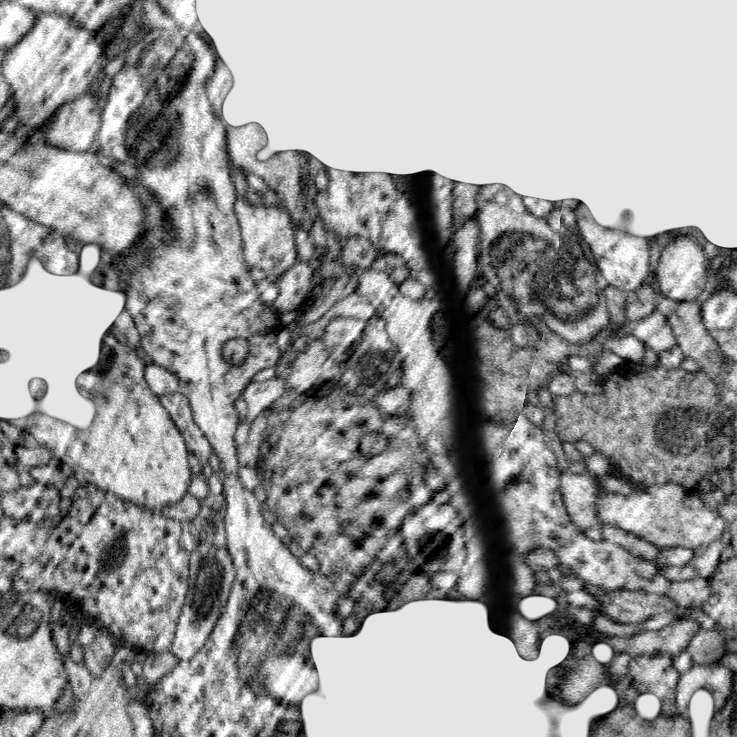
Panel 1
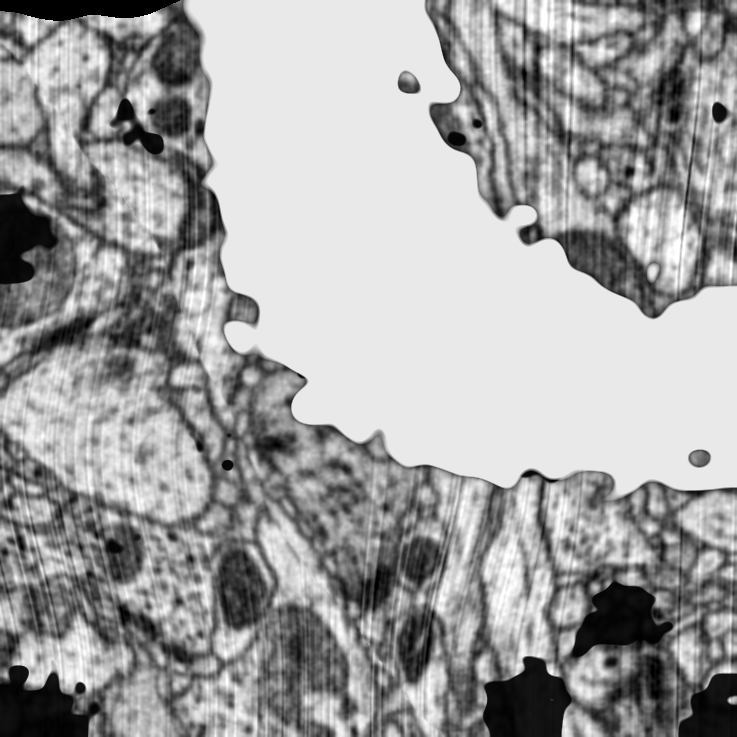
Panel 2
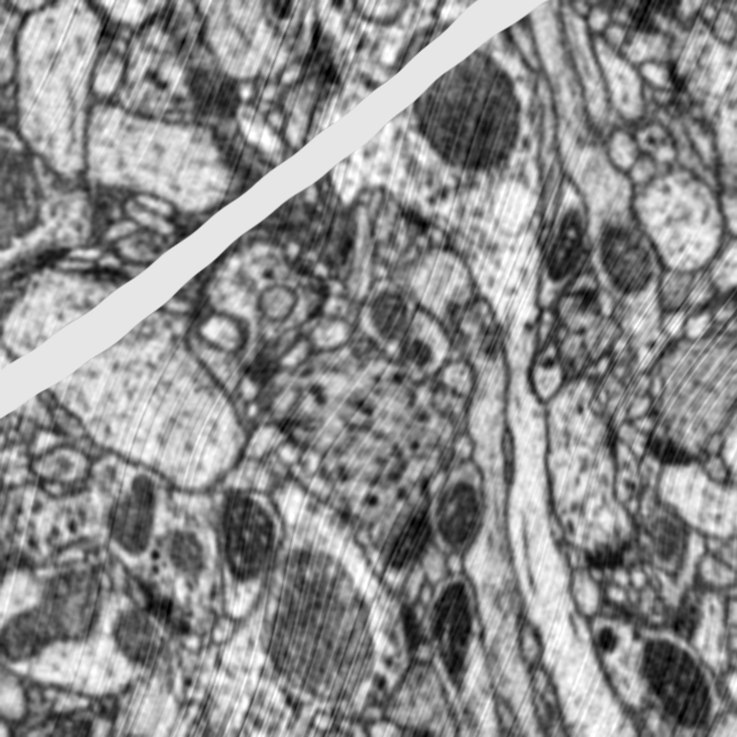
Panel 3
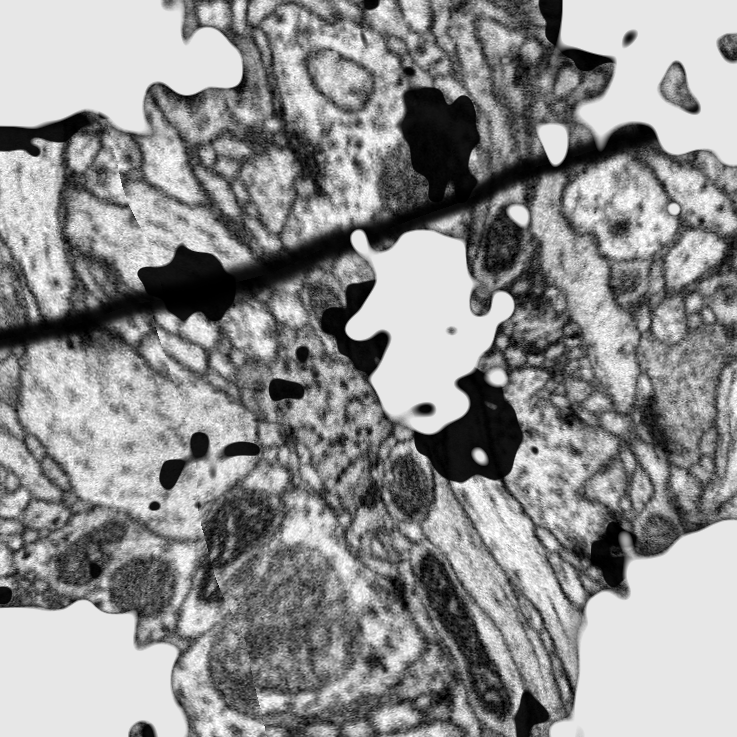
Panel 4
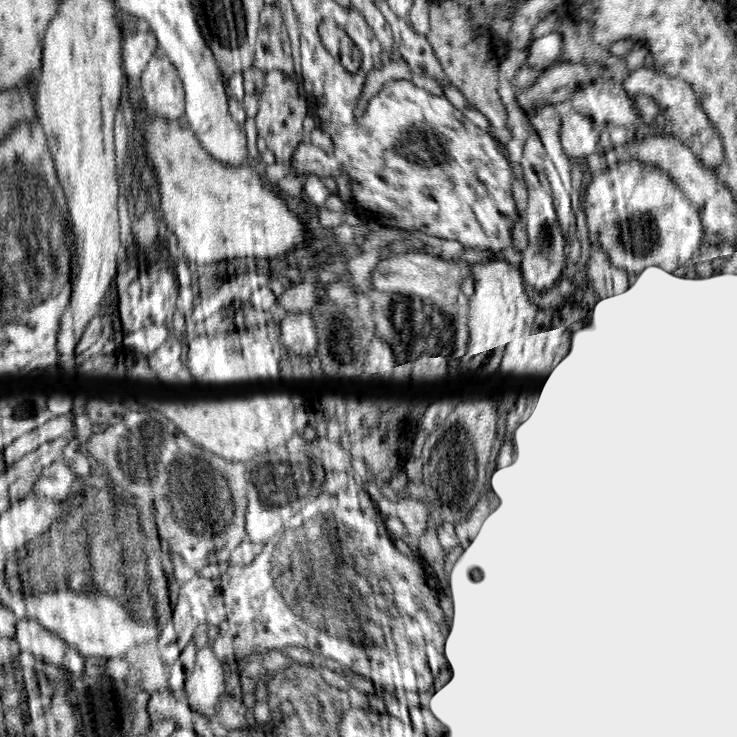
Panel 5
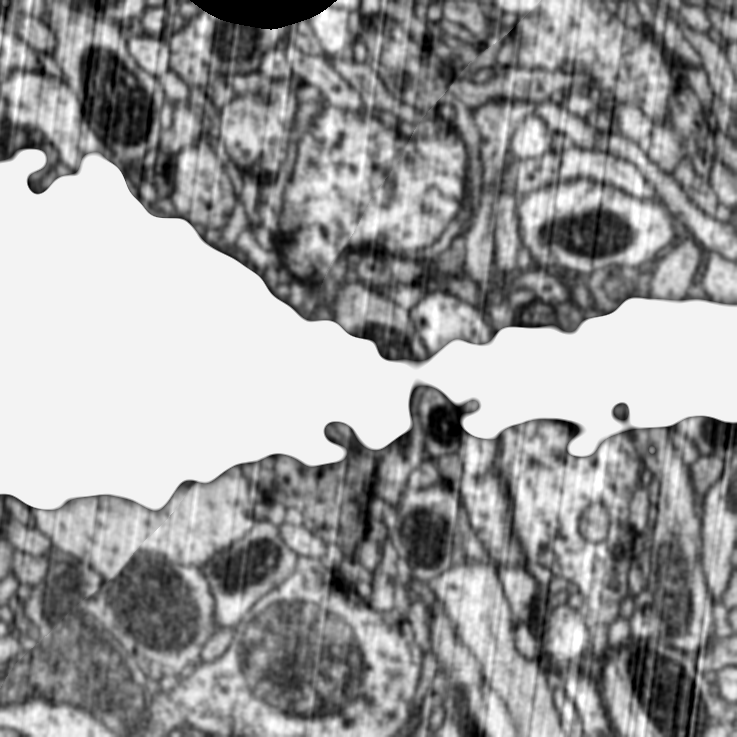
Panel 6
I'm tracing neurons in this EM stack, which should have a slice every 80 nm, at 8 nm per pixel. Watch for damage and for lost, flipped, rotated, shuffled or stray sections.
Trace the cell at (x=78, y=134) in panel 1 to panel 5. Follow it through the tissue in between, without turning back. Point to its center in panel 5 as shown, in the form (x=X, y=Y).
(x=138, y=50)

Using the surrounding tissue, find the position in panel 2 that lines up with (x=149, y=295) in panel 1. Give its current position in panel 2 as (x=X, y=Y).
(x=176, y=265)

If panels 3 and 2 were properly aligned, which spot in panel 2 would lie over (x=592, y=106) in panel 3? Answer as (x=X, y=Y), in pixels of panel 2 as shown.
(x=553, y=132)

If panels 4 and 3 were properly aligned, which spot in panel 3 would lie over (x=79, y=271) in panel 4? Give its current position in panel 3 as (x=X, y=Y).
(x=103, y=183)

